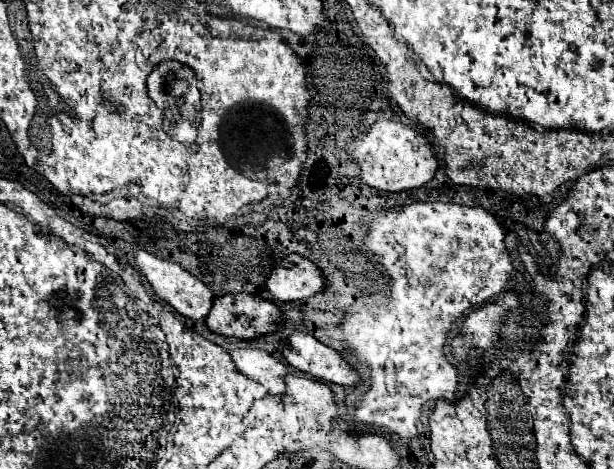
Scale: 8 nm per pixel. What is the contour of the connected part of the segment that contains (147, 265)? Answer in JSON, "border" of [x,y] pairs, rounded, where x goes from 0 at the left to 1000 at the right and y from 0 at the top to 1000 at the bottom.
{"border":[[[226,533],[220,542],[220,567],[223,576],[243,597],[243,606],[249,610],[252,627],[269,640],[272,648],[279,648],[295,674],[301,678],[311,678],[311,682],[324,682],[324,687],[334,687],[344,652],[347,652],[347,640],[350,640],[350,623],[340,618],[324,593],[318,593],[314,584],[308,584],[305,576],[298,576],[292,563],[285,559],[272,559],[272,554],[262,554],[249,542],[239,542],[233,533]]]}

